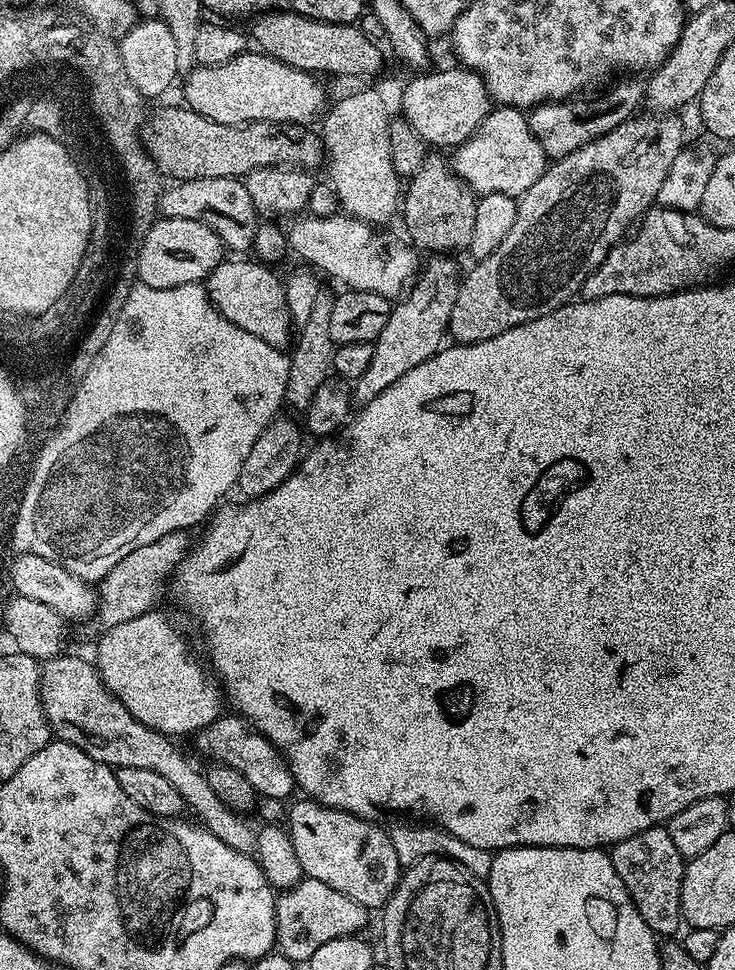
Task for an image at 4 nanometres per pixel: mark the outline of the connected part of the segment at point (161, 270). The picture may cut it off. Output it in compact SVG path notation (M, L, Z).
M166 216L165 224L147 236L142 254L138 254L136 279L139 283L155 288L173 288L183 284L198 284L207 281L209 274L215 270L220 261L225 259L226 249L223 242L202 222L190 218Z

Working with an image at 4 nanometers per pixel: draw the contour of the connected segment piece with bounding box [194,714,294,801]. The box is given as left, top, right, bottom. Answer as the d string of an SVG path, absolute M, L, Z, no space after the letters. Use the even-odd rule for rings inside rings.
M239 714L221 715L210 726L200 729L195 733L196 748L204 756L209 756L209 761L219 762L238 770L246 782L256 791L257 797L265 796L275 800L287 801L288 795L294 792L292 771L284 761L278 749L263 736L257 728L252 727L243 716Z

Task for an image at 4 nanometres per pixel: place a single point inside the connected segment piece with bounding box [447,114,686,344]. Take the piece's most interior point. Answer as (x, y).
(566, 223)

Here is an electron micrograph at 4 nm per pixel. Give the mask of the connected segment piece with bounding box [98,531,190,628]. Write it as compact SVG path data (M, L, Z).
M187 531L162 534L162 538L146 542L146 546L138 546L138 550L126 554L126 558L119 560L106 573L98 584L98 612L100 608L104 628L130 622L130 618L138 618L157 607L156 599L166 592L166 585L171 581L176 567L190 551L188 536Z

